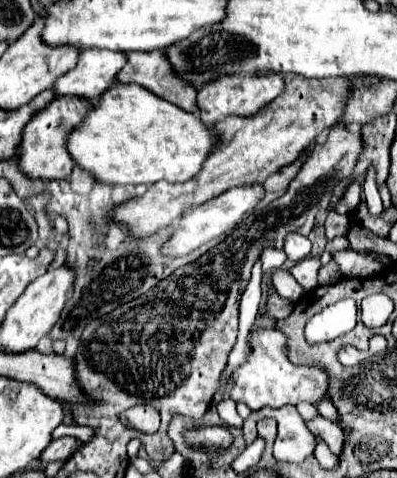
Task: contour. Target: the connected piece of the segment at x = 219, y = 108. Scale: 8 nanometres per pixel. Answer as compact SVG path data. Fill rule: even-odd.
M220 76L212 84L206 84L198 92L198 110L200 120L212 128L218 120L226 116L254 116L260 108L270 104L284 88L282 76Z

